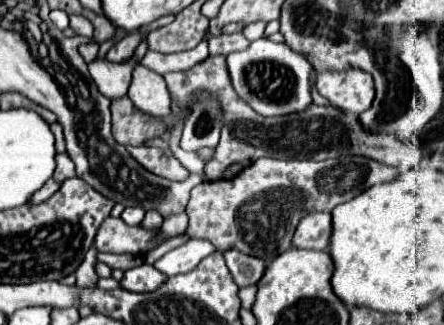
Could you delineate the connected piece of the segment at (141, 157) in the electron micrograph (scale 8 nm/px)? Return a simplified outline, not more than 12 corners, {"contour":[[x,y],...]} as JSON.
{"contour":[[128,146],[156,176],[186,180],[188,170],[166,150]]}

